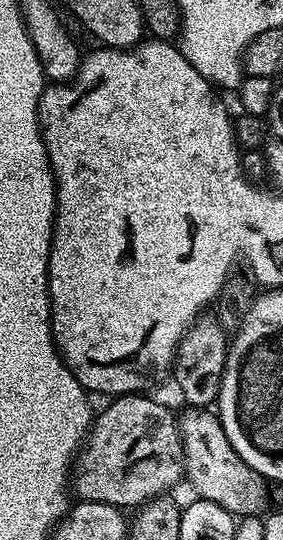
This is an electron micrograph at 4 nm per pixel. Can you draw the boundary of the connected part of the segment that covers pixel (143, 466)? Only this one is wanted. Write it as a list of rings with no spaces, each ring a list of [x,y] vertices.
[[[139,392],[124,394],[108,401],[111,403],[108,404],[107,410],[101,411],[100,414],[98,411],[94,415],[91,428],[81,443],[81,449],[69,474],[69,482],[78,501],[100,502],[120,508],[138,508],[148,499],[162,495],[166,491],[165,488],[173,485],[178,478],[184,477],[183,445],[179,440],[176,415],[171,415],[169,407],[143,397],[147,396]]]

